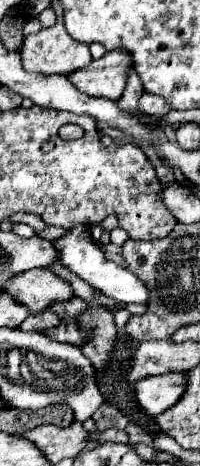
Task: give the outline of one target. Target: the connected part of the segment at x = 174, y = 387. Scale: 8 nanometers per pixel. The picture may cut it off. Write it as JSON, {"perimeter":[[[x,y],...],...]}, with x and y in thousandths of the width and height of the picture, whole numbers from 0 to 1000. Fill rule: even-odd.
{"perimeter":[[[830,800],[790,809],[700,813],[670,830],[680,861],[740,891],[790,891],[860,873],[920,843],[920,800]]]}

